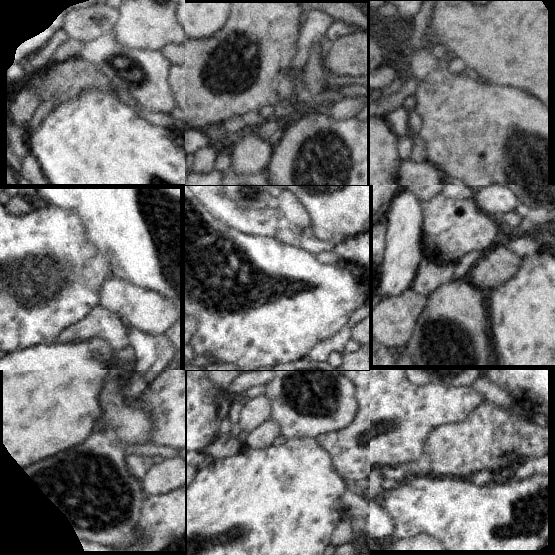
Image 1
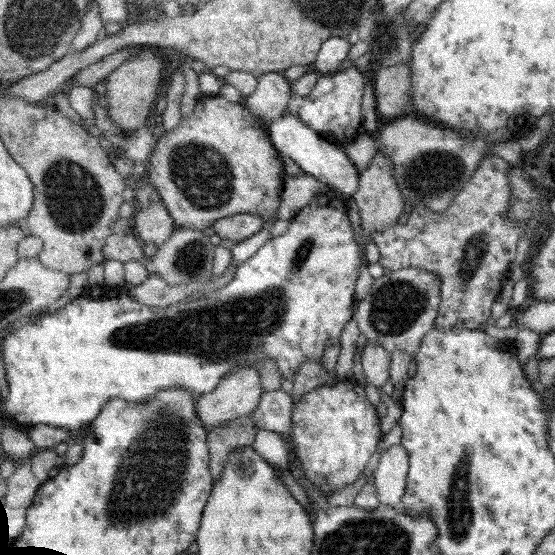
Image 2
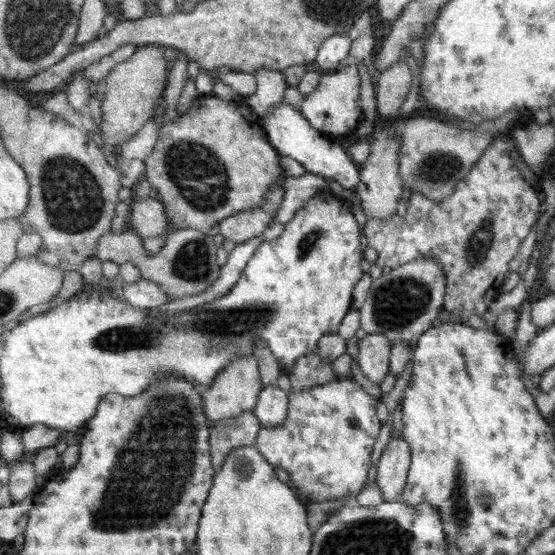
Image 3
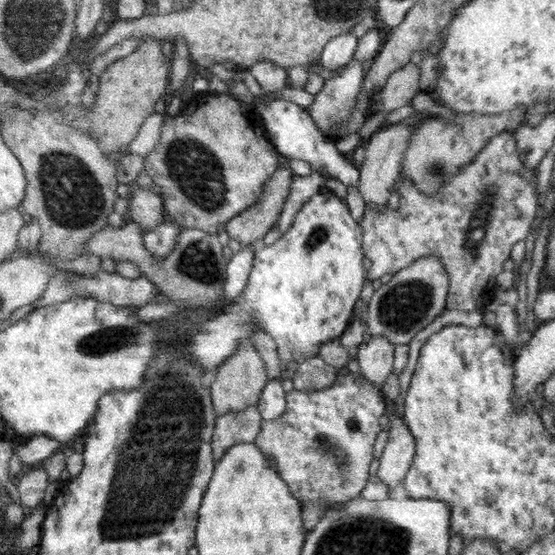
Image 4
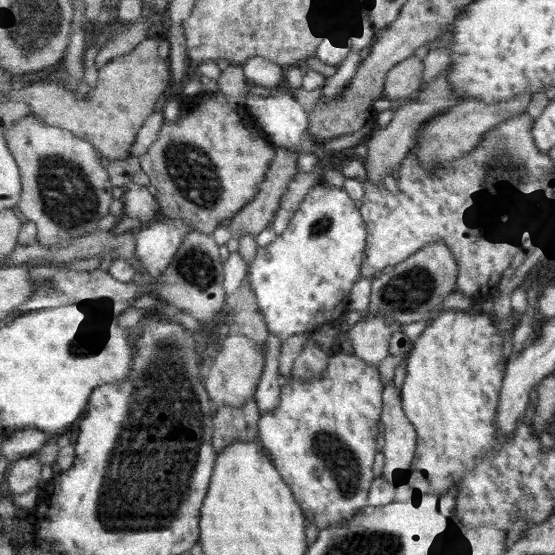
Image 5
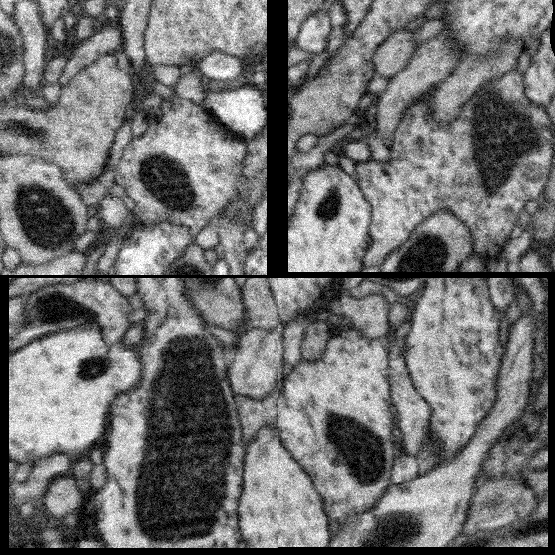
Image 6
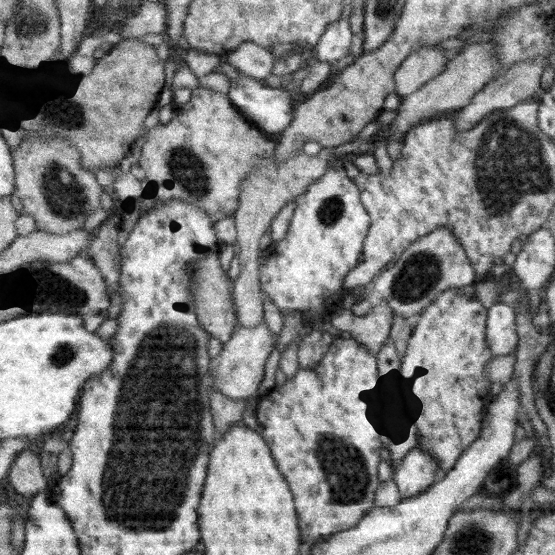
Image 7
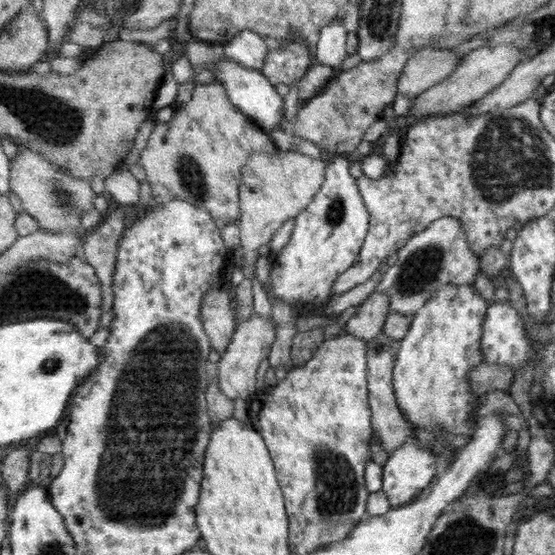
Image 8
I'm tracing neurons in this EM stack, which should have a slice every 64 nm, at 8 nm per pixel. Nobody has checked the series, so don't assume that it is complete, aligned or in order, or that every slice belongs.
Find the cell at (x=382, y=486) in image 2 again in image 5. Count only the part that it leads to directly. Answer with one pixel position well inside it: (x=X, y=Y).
(x=399, y=437)

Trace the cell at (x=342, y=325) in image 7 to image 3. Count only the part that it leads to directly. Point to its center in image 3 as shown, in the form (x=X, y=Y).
(x=373, y=350)

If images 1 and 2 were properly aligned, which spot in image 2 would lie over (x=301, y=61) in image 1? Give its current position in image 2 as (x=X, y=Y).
(x=107, y=138)

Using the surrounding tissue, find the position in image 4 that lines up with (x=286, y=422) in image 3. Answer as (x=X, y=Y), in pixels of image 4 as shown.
(x=287, y=423)

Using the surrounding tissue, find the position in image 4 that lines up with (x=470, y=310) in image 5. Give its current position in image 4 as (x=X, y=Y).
(x=469, y=313)

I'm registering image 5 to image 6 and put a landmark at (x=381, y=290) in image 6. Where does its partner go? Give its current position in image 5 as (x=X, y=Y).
(x=385, y=312)

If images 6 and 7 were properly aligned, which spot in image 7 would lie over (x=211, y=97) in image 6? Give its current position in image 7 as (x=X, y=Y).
(x=245, y=94)

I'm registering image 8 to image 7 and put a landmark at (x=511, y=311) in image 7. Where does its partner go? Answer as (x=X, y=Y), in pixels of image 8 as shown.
(x=514, y=313)

